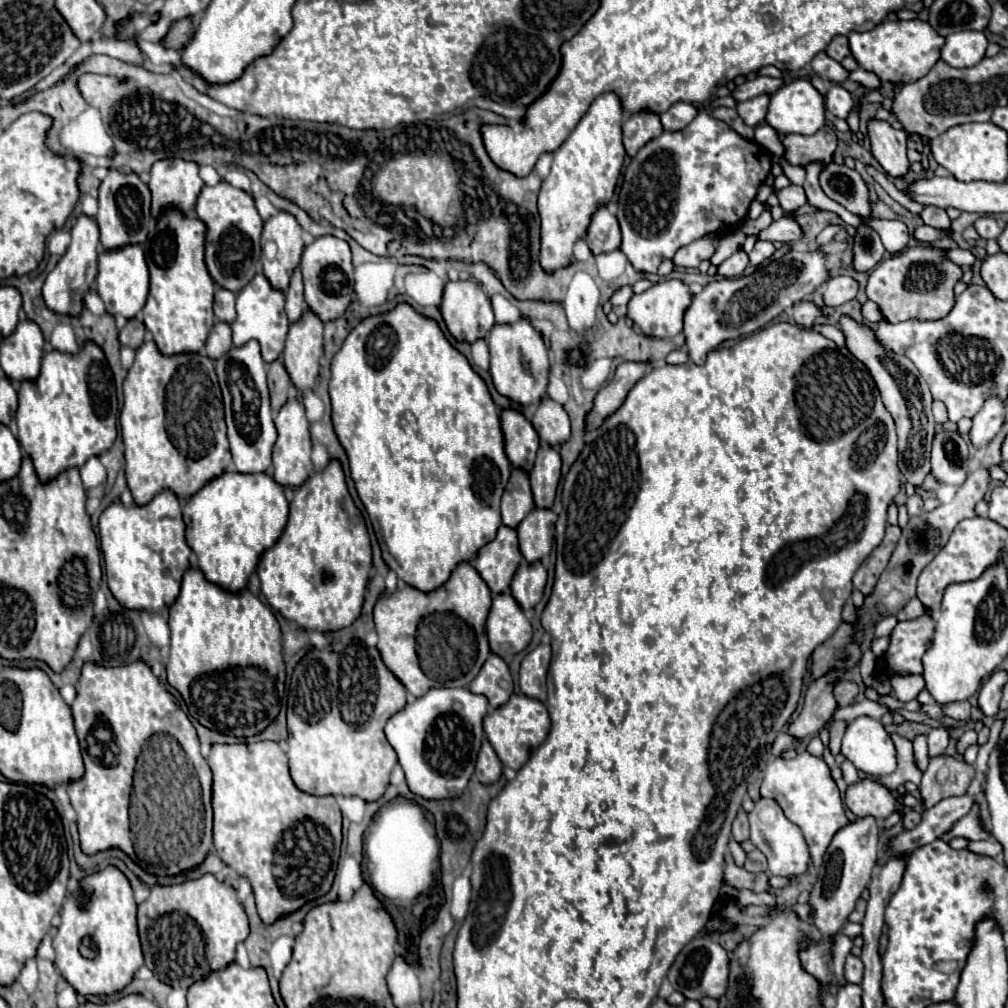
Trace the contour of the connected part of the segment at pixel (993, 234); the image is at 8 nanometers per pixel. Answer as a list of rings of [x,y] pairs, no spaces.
[[[980,217],[974,223],[974,229],[978,231],[978,235],[982,239],[998,239],[1000,233],[1002,233],[1002,227],[1000,227],[1000,223],[994,217]]]

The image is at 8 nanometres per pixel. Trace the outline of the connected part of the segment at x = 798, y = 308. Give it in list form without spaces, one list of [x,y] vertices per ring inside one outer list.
[[[802,301],[802,303],[796,303],[794,305],[794,321],[800,325],[800,327],[810,327],[816,319],[816,315],[820,315],[820,311],[816,309],[814,303],[810,301]]]

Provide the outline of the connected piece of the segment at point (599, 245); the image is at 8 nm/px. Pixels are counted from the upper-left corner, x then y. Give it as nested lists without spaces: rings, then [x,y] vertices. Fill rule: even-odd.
[[[600,207],[594,213],[592,223],[588,227],[588,233],[586,233],[586,243],[594,255],[610,253],[620,247],[618,221],[606,207]]]

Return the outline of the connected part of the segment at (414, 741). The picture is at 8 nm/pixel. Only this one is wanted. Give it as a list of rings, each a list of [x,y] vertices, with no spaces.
[[[466,687],[430,689],[386,723],[384,735],[398,755],[398,763],[414,795],[430,801],[456,799],[462,795],[474,773],[476,755],[484,741],[482,721],[486,713],[488,699],[470,693]]]

